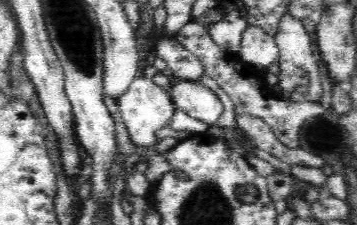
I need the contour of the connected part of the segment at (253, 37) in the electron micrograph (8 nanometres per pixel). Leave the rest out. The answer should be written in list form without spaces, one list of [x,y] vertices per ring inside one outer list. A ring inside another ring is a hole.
[[[248,25],[244,29],[238,53],[241,60],[250,65],[253,71],[266,68],[279,59],[279,48],[275,37],[254,25]]]

